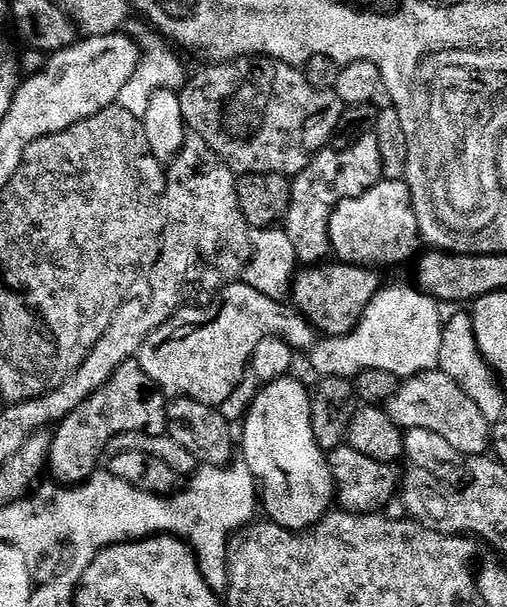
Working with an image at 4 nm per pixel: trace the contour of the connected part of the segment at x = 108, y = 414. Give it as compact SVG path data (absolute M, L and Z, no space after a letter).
M139 359L127 360L122 362L122 366L118 366L118 370L114 370L114 374L110 378L110 382L106 382L106 386L102 386L94 394L90 394L90 398L86 398L86 402L82 402L82 406L78 406L78 410L71 412L68 417L60 421L55 427L52 437L52 445L48 451L47 467L52 468L52 472L57 481L64 486L75 486L82 484L91 476L97 475L96 468L105 459L108 452L108 444L116 436L121 436L127 432L145 432L147 436L163 436L168 431L168 406L169 401L166 399L165 393L154 381L146 375L142 370Z

